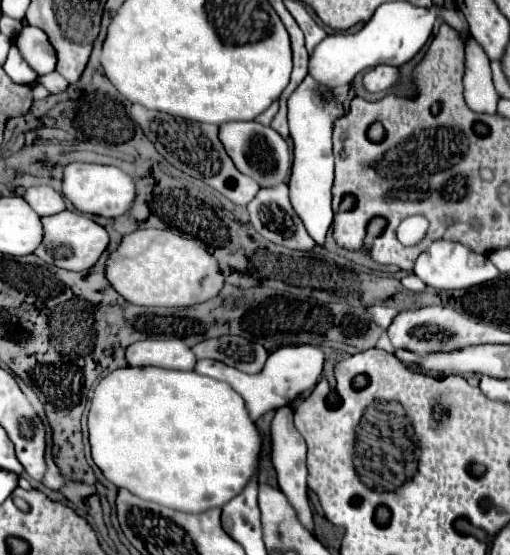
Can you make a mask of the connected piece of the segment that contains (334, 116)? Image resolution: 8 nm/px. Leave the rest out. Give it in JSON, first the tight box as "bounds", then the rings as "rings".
{"bounds":[288,74,344,244],"rings":[[[310,74],[288,98],[288,124],[294,142],[294,164],[290,176],[292,206],[302,218],[308,234],[316,244],[324,244],[326,232],[332,224],[332,182],[334,182],[334,156],[332,156],[332,130],[334,122],[344,116],[344,106],[334,98],[332,90],[316,82]]]}

